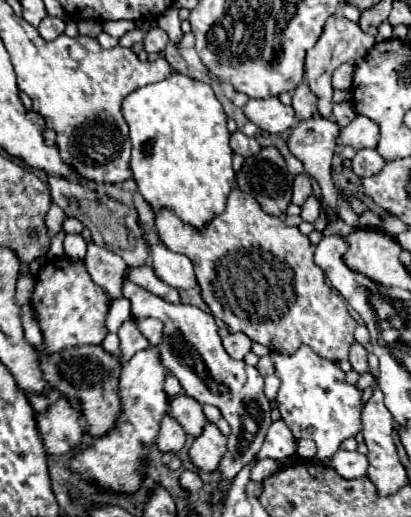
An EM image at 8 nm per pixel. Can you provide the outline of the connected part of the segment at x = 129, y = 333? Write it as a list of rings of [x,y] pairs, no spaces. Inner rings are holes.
[[[127,319],[121,329],[117,331],[119,337],[119,349],[121,349],[121,361],[127,363],[137,351],[143,351],[149,347],[149,341],[139,333],[139,329],[135,329],[133,319]]]

